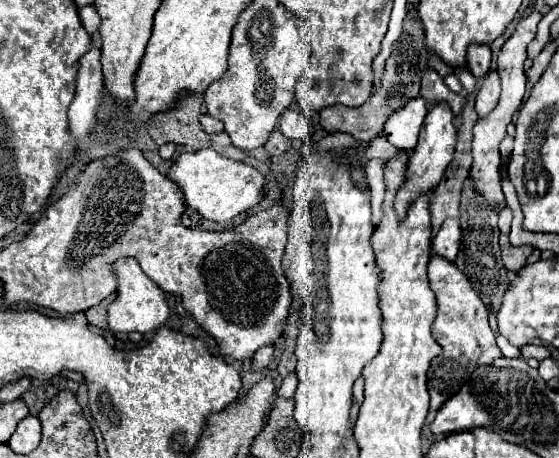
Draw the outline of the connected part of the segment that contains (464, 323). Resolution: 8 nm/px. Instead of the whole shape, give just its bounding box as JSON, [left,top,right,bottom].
[428,255,502,411]

